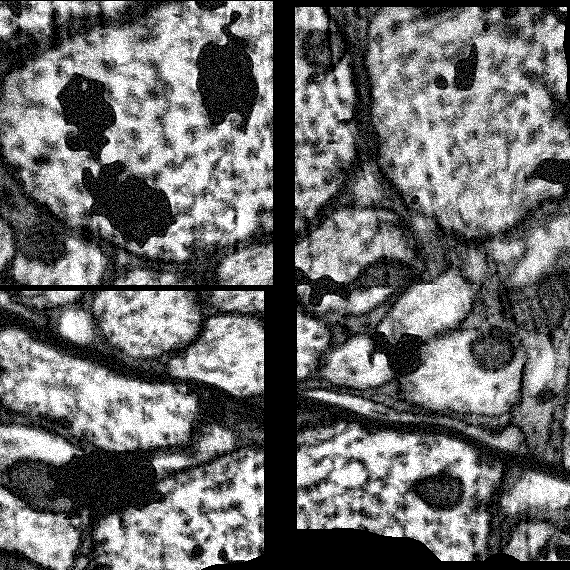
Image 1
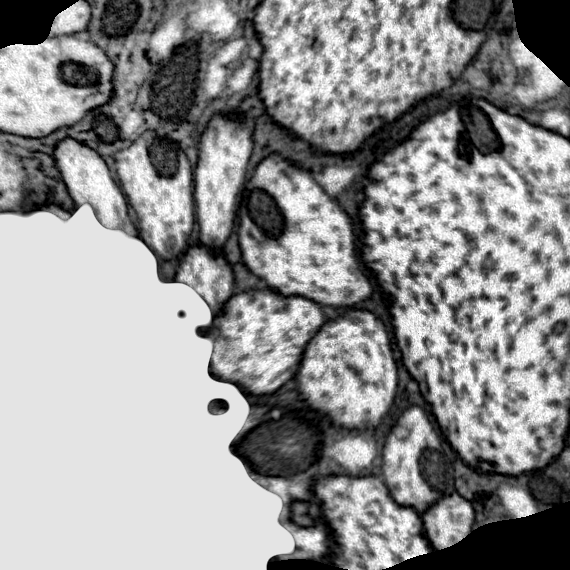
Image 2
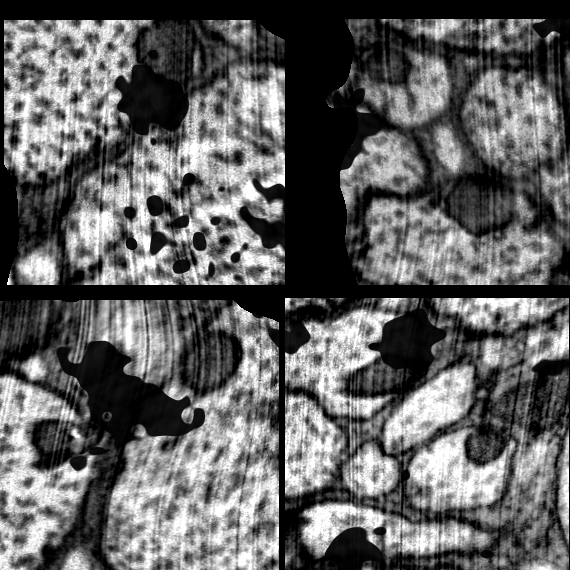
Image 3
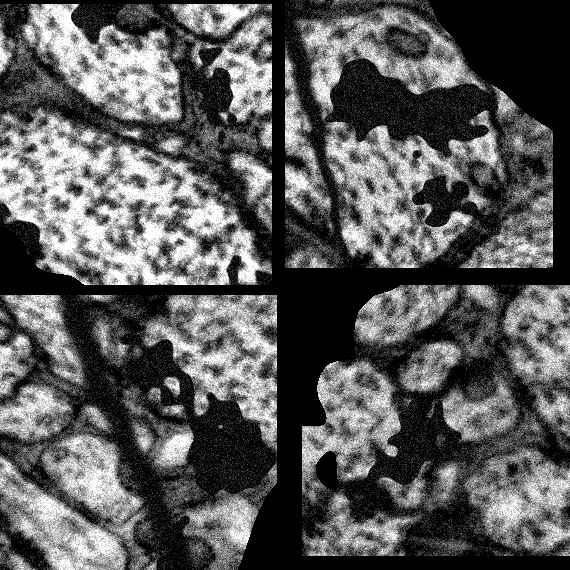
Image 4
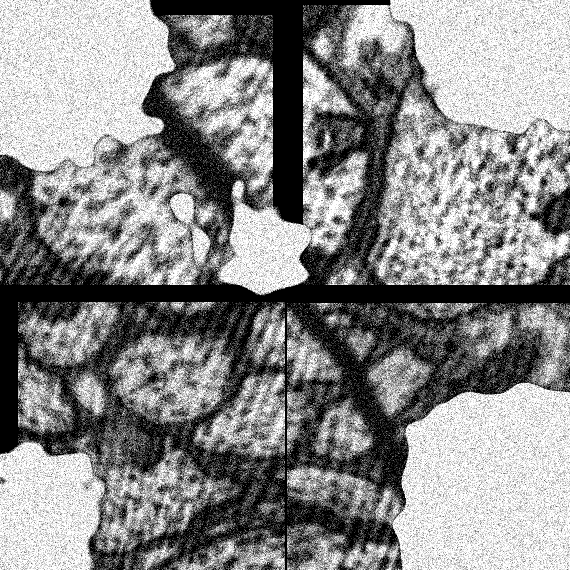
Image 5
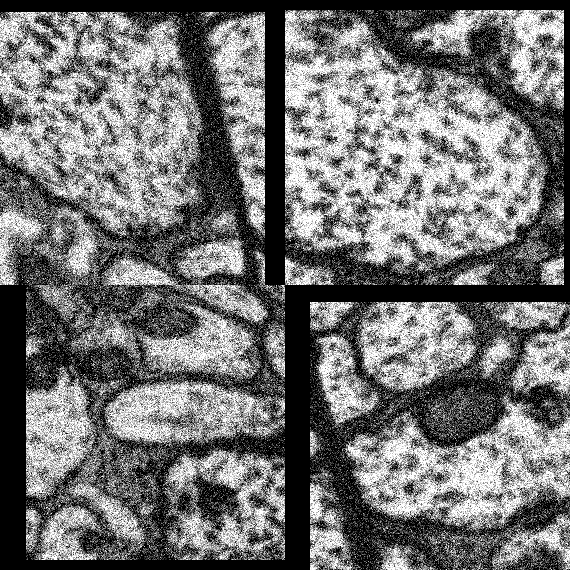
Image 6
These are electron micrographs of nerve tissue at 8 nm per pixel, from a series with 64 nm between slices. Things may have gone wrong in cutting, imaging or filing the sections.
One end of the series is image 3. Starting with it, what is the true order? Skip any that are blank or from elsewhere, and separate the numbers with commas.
3, 1, 5, 2, 6, 4

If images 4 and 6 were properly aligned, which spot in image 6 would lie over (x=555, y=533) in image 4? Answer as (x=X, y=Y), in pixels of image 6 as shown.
(x=368, y=350)

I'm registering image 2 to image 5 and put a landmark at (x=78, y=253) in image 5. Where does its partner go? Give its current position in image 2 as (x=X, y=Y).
(x=453, y=432)

